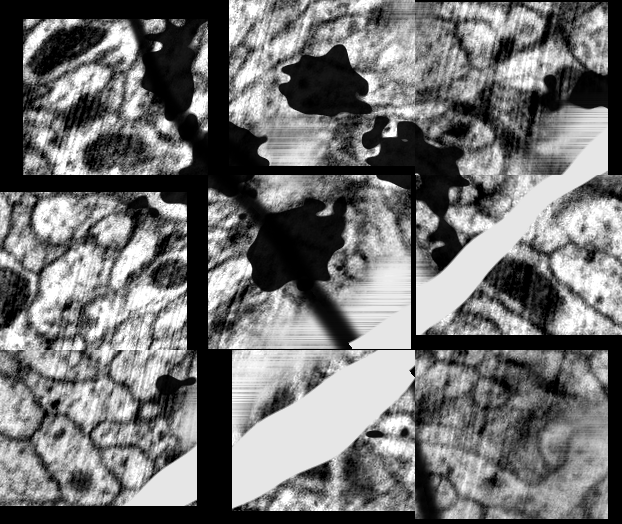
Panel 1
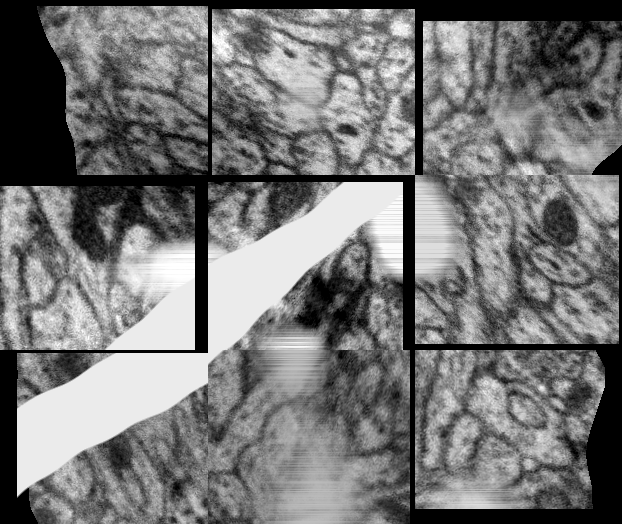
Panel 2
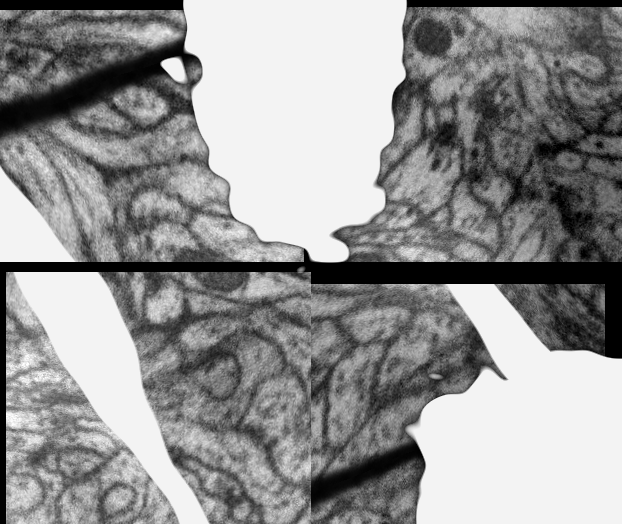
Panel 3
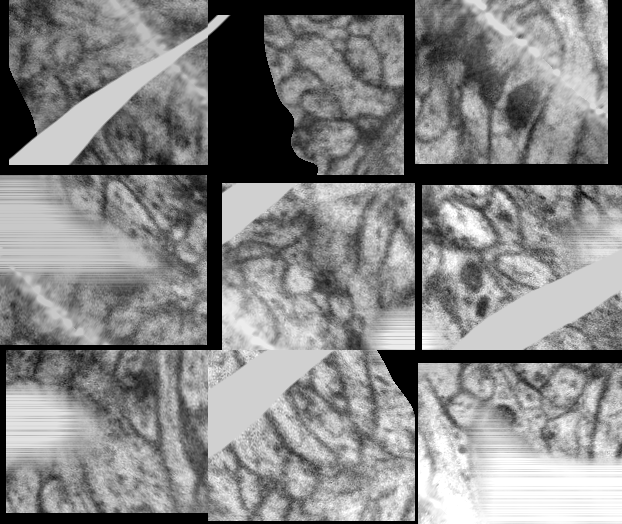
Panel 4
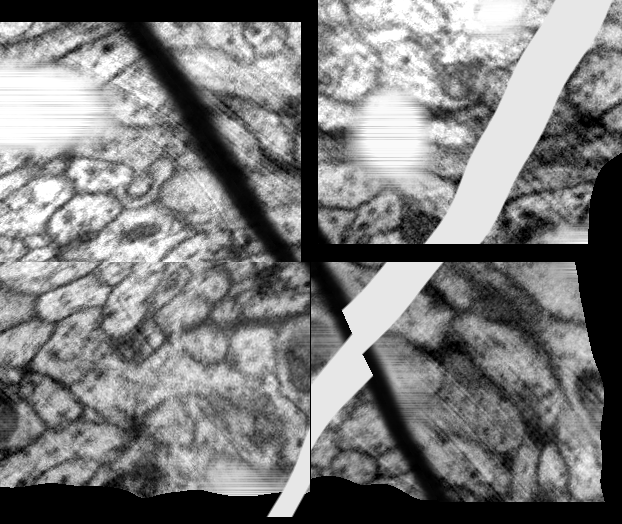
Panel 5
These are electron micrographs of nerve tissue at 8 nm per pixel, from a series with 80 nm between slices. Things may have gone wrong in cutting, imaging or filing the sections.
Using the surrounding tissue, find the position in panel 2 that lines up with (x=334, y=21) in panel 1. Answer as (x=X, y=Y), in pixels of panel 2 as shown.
(x=130, y=492)

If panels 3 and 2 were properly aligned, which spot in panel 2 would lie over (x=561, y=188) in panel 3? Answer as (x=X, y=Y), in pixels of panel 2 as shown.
(x=511, y=101)

